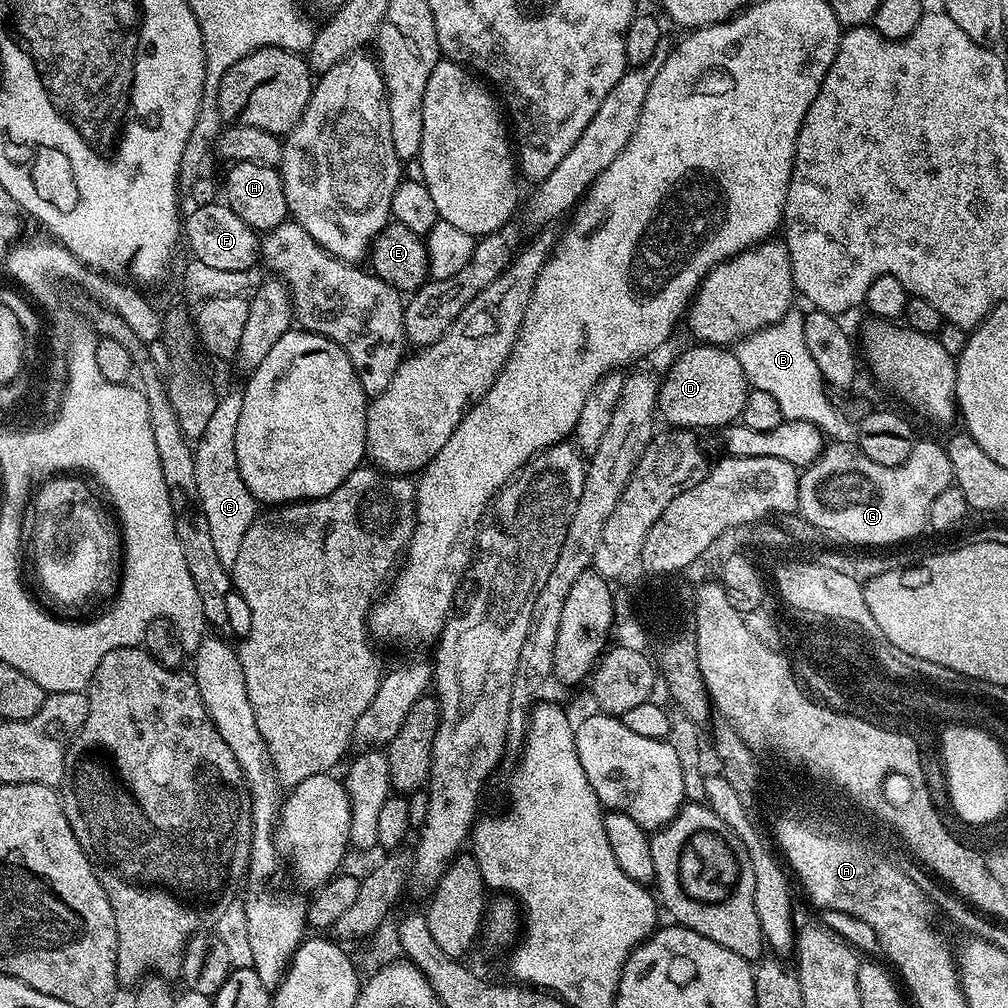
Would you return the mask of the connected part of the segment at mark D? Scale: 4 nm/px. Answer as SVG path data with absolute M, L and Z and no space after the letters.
M697 343L688 348L668 368L664 380L659 381L656 406L659 415L669 420L676 430L723 430L743 417L750 385L742 374L742 362L735 351L715 344Z

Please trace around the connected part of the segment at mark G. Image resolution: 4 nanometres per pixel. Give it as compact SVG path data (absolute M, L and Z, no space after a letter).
M917 439L910 450L910 458L906 458L906 462L902 462L898 466L878 466L878 462L870 462L870 458L866 458L866 454L862 454L859 447L852 445L851 448L848 444L829 443L820 453L819 458L803 469L802 475L799 477L797 486L798 513L806 522L824 530L829 537L833 535L842 536L843 539L840 544L844 546L900 546L905 542L915 541L919 537L916 535L928 528L928 511L934 502L934 498L938 498L938 494L942 494L942 490L953 487L953 484L950 458L948 457L947 447L943 443L935 444L932 440Z

